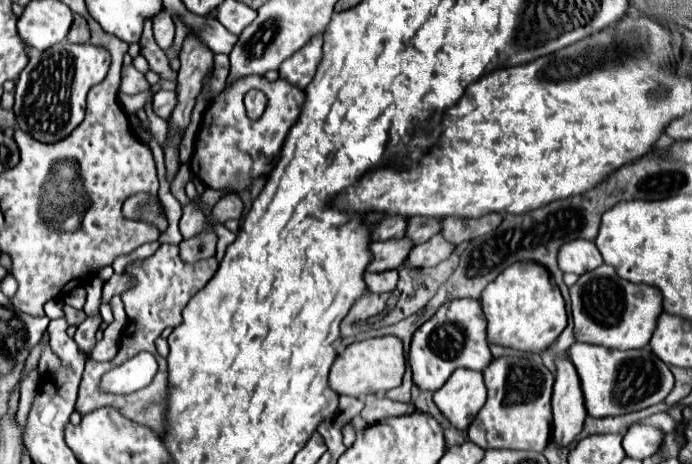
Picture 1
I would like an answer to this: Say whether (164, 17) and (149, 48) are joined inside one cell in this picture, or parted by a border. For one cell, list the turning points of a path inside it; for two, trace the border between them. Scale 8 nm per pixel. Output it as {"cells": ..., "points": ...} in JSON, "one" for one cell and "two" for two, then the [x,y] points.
{"cells":"two","points":[[152,19],[152,31],[155,40],[157,41],[157,44],[163,50],[169,51]]}

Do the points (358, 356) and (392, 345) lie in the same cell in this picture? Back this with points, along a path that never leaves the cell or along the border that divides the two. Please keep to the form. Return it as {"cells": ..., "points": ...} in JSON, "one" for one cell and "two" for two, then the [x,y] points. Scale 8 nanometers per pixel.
{"cells":"one","points":[[375,355]]}

